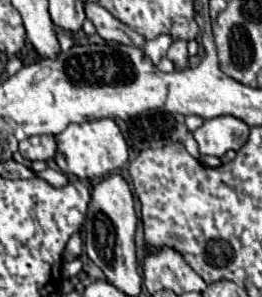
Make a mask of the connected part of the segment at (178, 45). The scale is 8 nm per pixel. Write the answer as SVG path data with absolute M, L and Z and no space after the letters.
M174 40L170 50L168 50L168 60L172 60L176 66L186 68L188 66L188 50L186 50L188 42L186 40Z

